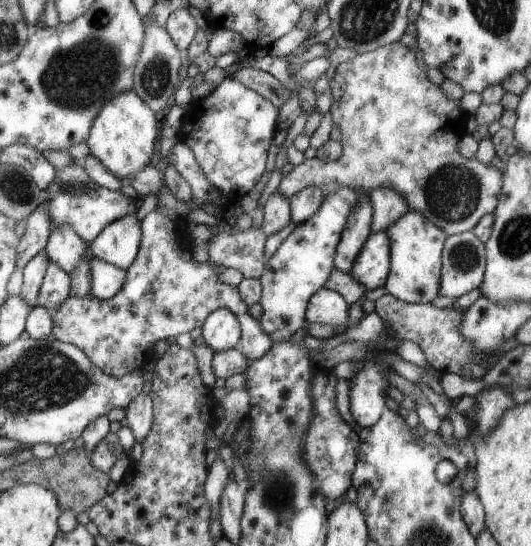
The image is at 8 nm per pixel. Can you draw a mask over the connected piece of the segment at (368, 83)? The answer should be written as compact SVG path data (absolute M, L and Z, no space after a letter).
M399 40L339 64L330 81L333 100L329 113L333 126L338 126L342 132L341 158L335 162L307 158L282 178L277 190L285 198L293 198L307 186L321 188L325 196L343 186L369 191L393 188L407 200L410 210L421 212L447 235L471 231L485 214L493 213L499 204L503 174L495 166L461 155L457 144L467 133L470 114L459 108L460 100L447 98L440 86L429 80L425 66L419 61L419 55Z

